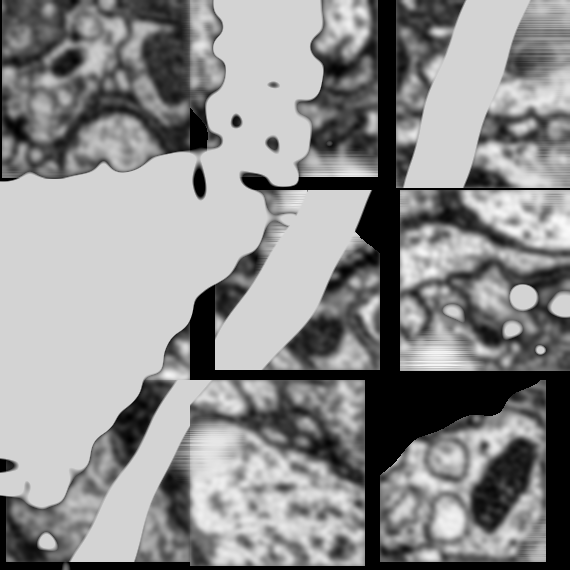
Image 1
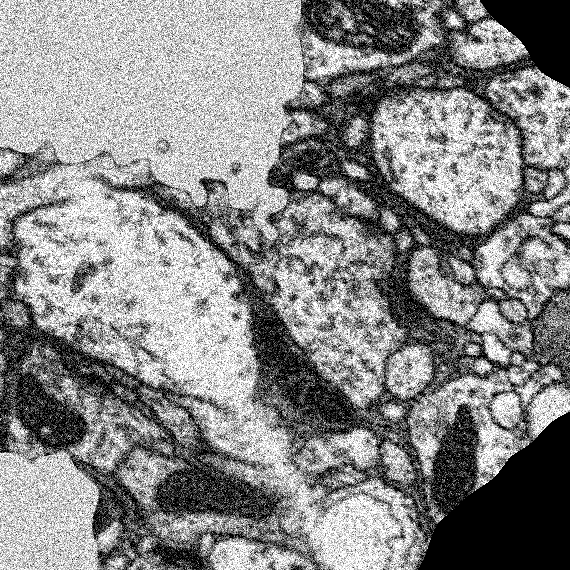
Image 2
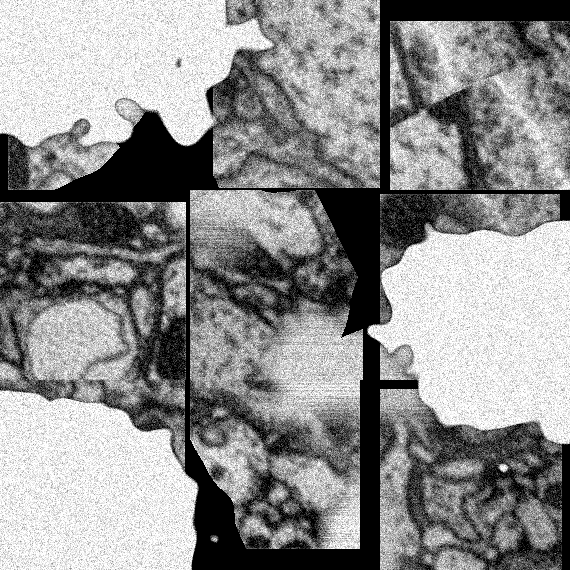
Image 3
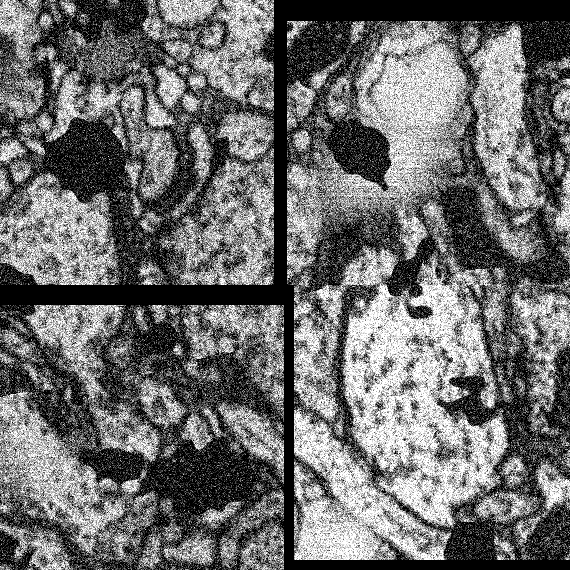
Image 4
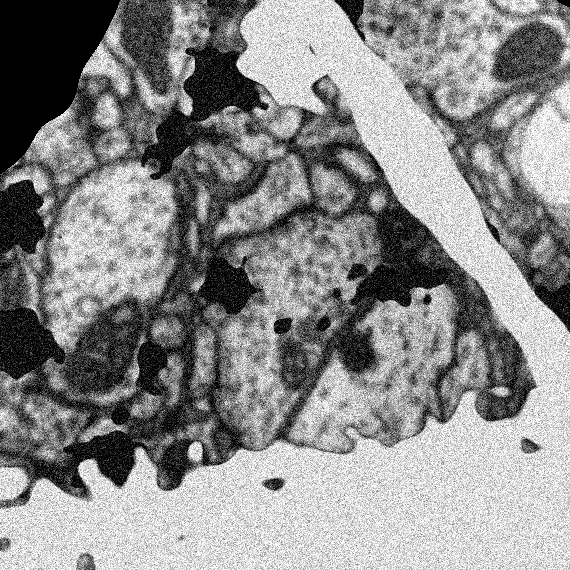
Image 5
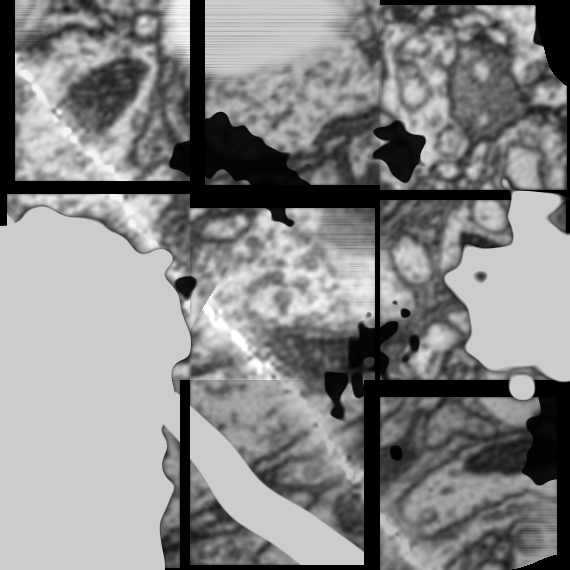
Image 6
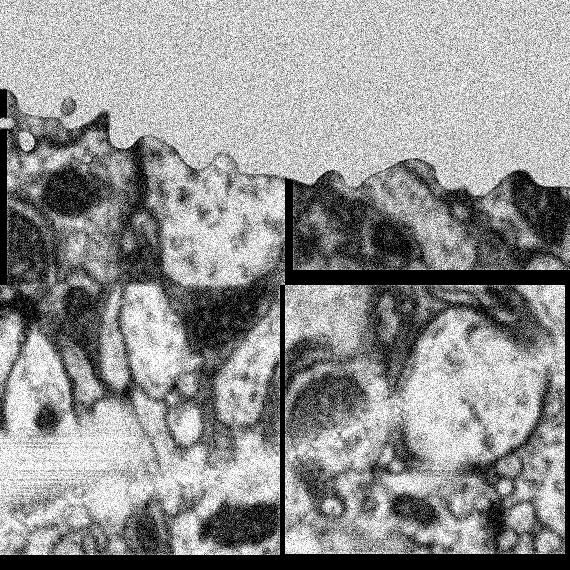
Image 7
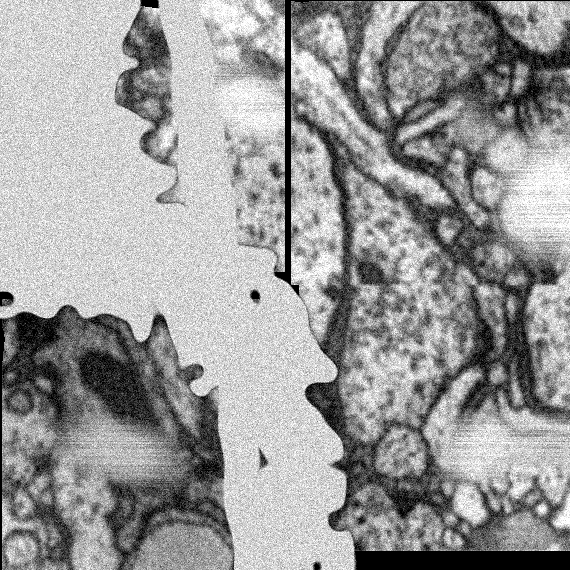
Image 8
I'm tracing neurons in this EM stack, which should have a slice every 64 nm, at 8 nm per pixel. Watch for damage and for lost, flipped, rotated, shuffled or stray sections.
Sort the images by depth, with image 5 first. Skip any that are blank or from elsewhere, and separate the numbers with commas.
5, 3, 8, 4, 2, 6, 1, 7

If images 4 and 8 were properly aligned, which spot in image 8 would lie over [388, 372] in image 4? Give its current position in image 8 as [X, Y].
[298, 217]

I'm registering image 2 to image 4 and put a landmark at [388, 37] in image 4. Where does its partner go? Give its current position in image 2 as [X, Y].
[416, 545]

